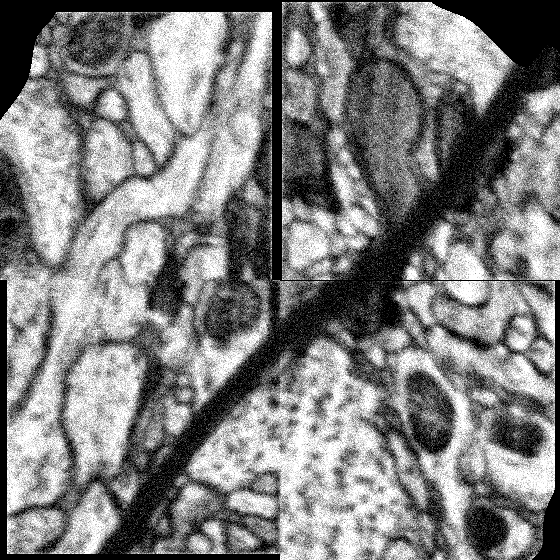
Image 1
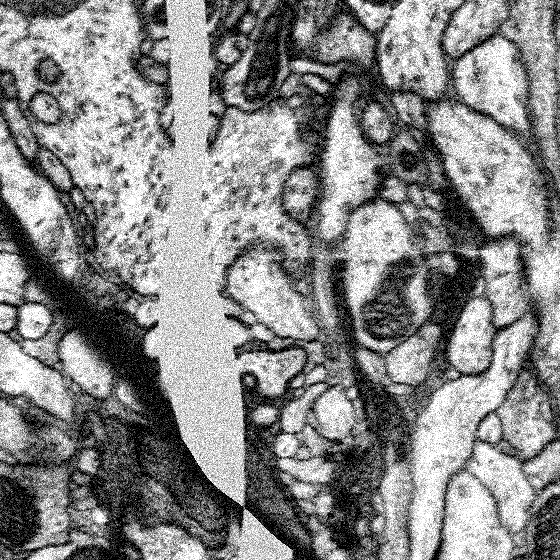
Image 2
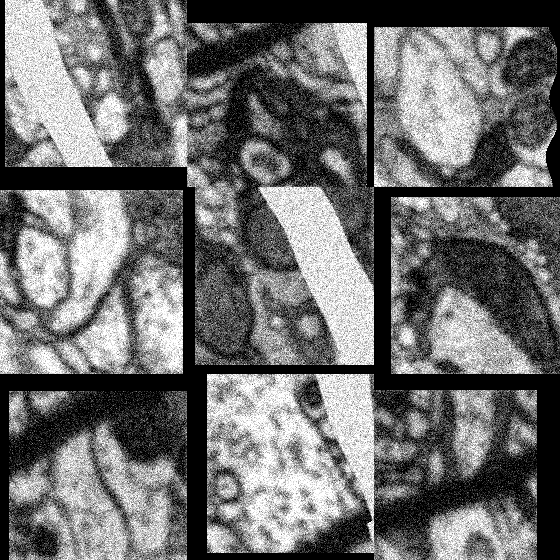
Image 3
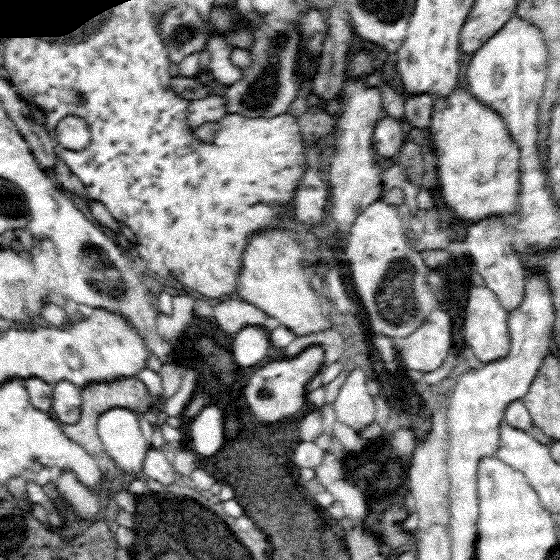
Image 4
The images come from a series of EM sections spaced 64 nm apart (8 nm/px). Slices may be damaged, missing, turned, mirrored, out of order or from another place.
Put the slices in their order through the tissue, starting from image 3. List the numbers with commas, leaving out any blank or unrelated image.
3, 1, 4, 2

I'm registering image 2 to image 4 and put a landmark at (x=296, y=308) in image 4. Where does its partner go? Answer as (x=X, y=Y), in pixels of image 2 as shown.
(x=280, y=308)

